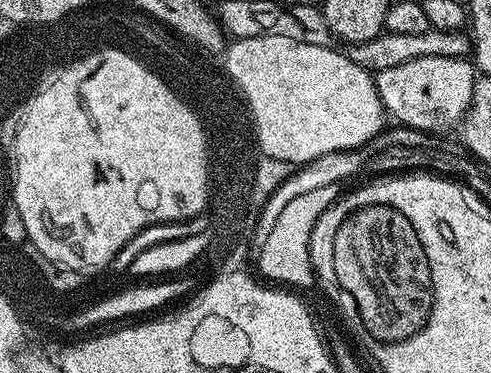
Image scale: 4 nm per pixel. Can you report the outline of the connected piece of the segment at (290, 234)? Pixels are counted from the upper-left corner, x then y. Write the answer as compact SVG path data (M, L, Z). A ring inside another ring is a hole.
M328 183L326 187L317 187L305 195L300 195L298 199L292 199L281 211L281 215L277 215L273 223L273 231L269 231L265 247L257 251L260 273L258 276L268 277L268 279L263 279L278 283L283 287L294 287L296 290L314 286L317 278L311 262L313 227L317 227L317 219L321 219L321 215L325 215L325 211L329 211L329 207L338 201L340 196L340 183ZM291 285L296 285L296 287Z

